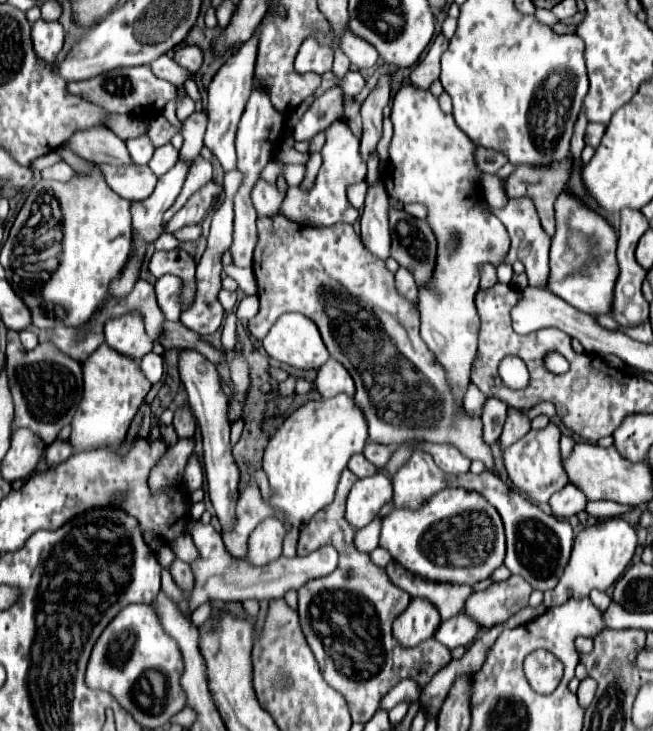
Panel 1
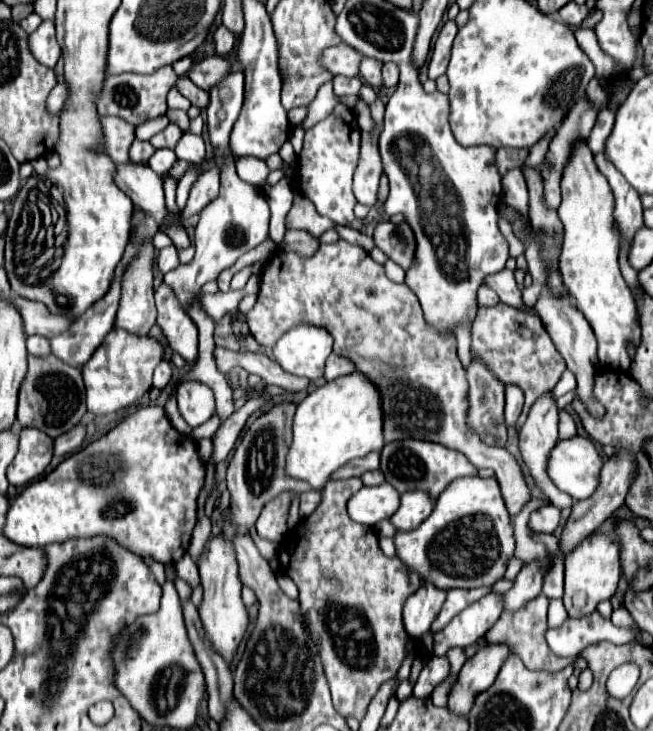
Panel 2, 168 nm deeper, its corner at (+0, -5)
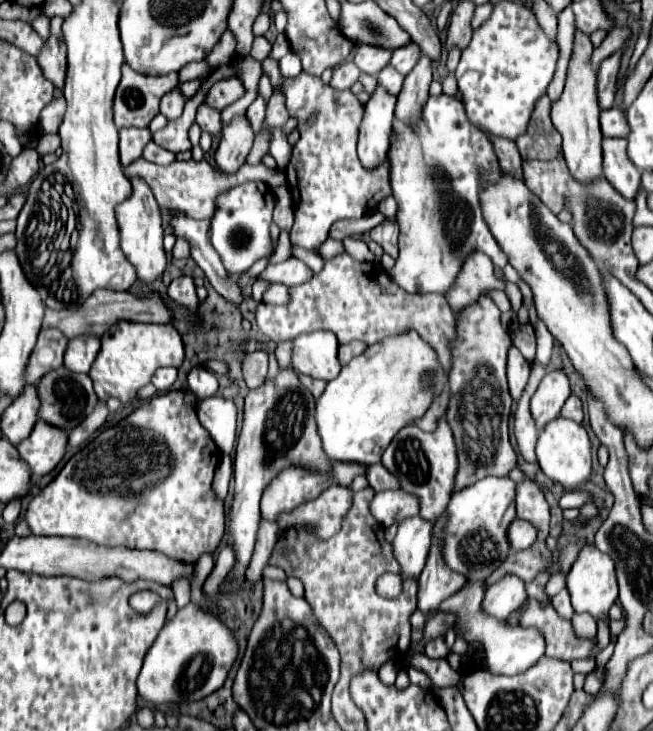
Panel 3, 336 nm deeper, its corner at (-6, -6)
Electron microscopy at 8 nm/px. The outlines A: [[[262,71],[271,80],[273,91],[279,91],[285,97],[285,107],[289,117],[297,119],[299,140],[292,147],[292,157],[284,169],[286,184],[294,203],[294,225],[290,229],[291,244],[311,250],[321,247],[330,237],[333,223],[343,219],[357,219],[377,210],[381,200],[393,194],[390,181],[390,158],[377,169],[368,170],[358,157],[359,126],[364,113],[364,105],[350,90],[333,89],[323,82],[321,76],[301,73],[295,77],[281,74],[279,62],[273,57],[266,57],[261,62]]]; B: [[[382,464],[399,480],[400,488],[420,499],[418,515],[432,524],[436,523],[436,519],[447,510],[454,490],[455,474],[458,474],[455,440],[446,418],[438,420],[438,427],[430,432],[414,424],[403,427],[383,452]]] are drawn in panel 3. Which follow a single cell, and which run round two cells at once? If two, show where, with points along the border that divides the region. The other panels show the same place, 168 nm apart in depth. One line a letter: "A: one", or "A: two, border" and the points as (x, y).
A: one
B: one

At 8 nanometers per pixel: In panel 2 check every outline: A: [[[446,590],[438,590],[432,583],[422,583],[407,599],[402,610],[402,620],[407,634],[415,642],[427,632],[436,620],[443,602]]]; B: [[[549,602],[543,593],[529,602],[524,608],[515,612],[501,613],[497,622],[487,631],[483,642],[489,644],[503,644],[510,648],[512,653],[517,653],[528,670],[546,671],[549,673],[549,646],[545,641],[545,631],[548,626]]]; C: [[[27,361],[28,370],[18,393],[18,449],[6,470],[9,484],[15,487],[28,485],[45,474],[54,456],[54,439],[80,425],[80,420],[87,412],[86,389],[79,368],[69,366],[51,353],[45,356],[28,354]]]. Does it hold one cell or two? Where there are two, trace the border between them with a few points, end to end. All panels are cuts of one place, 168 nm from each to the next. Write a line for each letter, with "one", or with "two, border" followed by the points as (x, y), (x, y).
A: one
B: one
C: two, border (19, 428), (22, 426), (36, 427), (53, 439)

